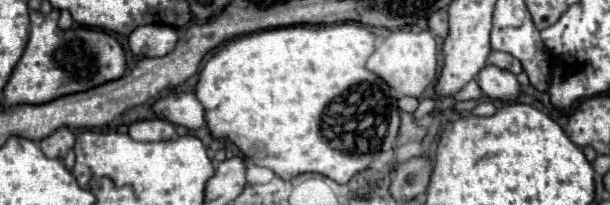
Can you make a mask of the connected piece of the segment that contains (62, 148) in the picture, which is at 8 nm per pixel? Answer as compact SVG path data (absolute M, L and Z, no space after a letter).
M62 126L54 134L50 134L48 138L40 140L38 144L48 158L64 158L66 152L74 146L74 134L68 126Z

